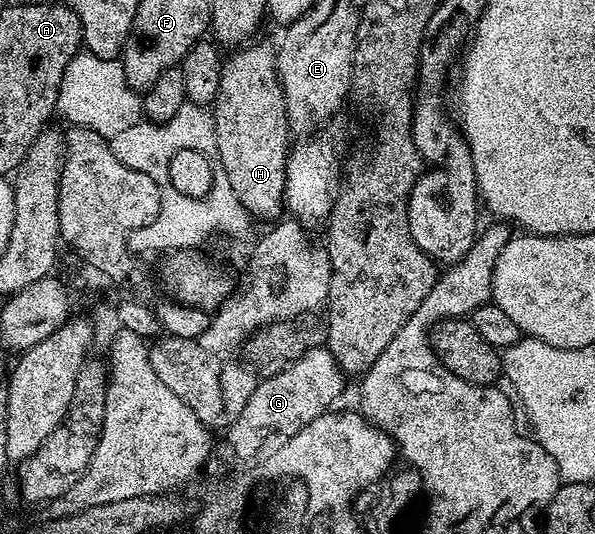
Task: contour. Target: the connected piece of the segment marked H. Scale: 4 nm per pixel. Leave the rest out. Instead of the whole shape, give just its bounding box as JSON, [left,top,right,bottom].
[213,40,292,223]

